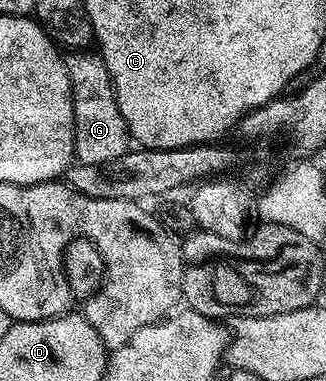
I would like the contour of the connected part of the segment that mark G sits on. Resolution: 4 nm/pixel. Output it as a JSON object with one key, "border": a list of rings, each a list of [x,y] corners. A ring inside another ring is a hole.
{"border":[[[75,49],[66,56],[69,85],[73,97],[75,122],[75,159],[81,163],[97,165],[121,157],[132,146],[131,133],[121,117],[113,81],[105,61],[91,49]]]}

